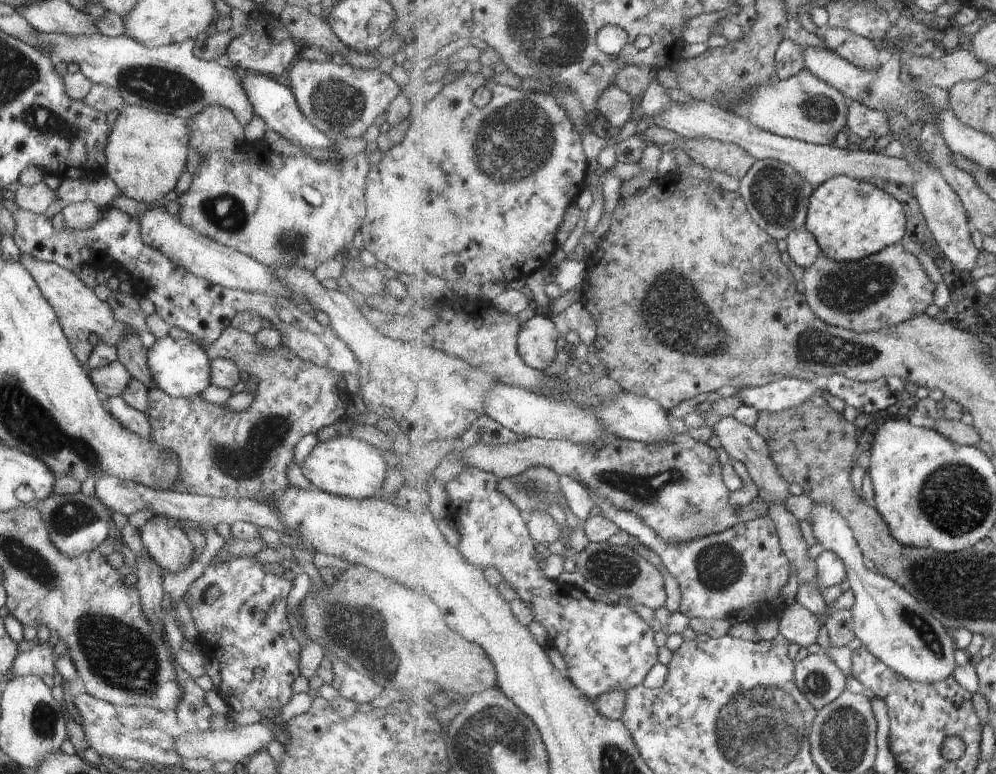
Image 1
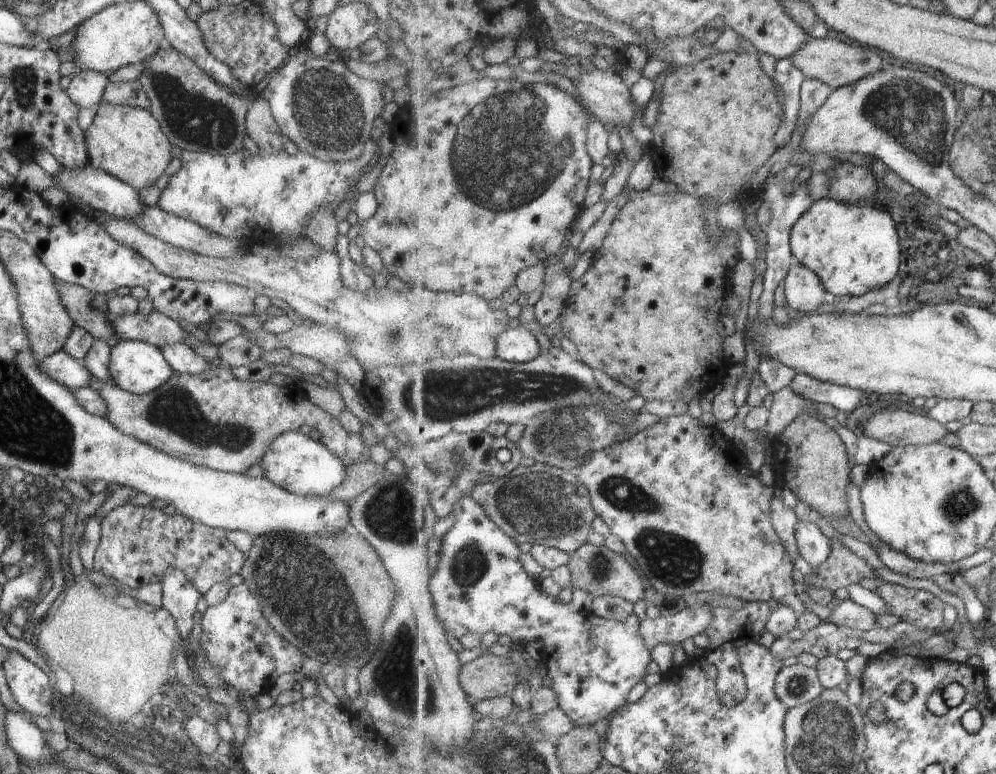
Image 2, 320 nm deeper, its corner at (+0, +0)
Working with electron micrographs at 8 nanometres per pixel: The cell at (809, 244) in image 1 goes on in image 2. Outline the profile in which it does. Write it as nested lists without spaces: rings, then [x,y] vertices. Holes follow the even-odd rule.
[[[797,264],[790,268],[784,280],[786,303],[795,312],[816,313],[819,306],[839,301],[837,295],[829,293],[813,270]]]

